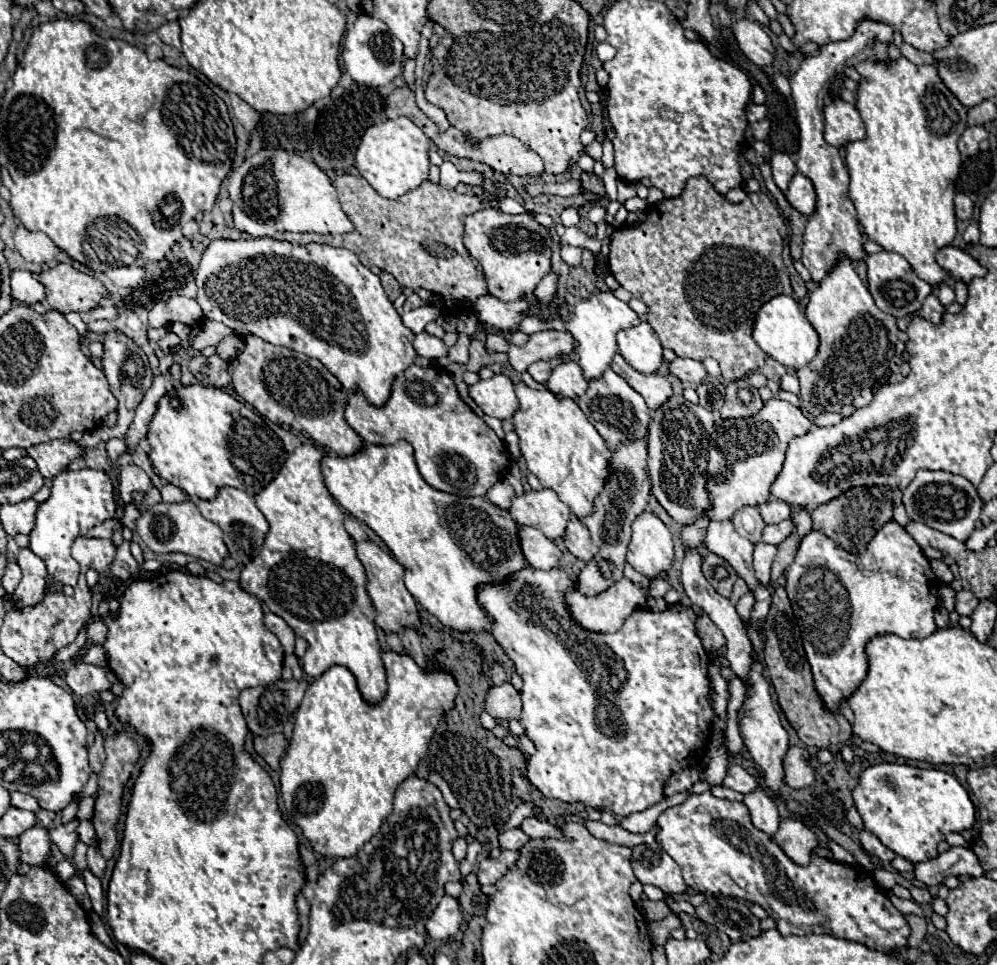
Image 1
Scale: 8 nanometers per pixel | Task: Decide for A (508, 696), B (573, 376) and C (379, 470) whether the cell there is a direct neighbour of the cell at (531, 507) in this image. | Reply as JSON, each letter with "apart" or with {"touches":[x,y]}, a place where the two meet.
{"A":"apart","B":"apart","C":{"touches":[512,517]}}

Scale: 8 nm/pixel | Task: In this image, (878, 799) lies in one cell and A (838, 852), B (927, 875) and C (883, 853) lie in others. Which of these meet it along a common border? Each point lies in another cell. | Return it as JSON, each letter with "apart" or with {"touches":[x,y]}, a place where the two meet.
{"A":"apart","B":{"touches":[926,860]},"C":{"touches":[880,840]}}

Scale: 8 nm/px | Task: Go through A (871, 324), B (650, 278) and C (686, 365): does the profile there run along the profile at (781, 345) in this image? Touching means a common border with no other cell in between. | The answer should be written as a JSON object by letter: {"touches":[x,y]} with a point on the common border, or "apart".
{"A":{"touches":[816,333]},"B":{"touches":[755,319]},"C":"apart"}

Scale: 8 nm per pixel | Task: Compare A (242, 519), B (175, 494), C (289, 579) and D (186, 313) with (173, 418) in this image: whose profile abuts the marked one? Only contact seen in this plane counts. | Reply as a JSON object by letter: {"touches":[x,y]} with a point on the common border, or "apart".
{"A":{"touches":[218,492]},"B":{"touches":[178,487]},"C":{"touches":[274,476]},"D":"apart"}

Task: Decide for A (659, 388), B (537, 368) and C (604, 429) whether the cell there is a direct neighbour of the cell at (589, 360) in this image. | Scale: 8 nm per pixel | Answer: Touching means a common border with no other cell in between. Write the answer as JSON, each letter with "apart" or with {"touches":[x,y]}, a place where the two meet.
{"A":{"touches":[612,360]},"B":"apart","C":{"touches":[599,377]}}

